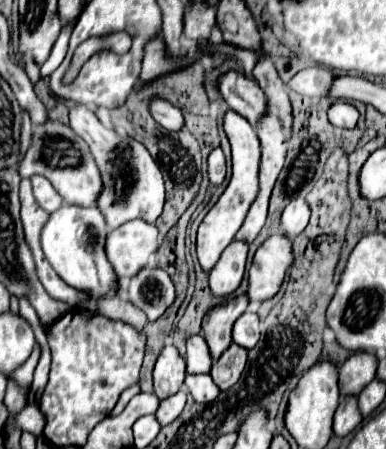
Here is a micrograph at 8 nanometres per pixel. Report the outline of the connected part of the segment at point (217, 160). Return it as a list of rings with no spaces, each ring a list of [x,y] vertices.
[[[214,148],[208,154],[208,180],[212,186],[218,186],[226,176],[226,160],[222,148]]]

